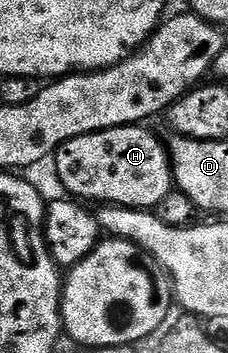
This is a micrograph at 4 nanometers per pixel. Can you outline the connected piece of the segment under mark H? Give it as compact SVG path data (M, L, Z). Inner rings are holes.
M130 124L100 130L87 136L75 136L75 140L67 140L57 150L57 178L65 185L64 193L86 203L108 204L111 206L126 206L132 210L153 210L160 207L167 195L173 193L173 163L169 160L169 151L164 141L160 142L149 131L145 124Z

